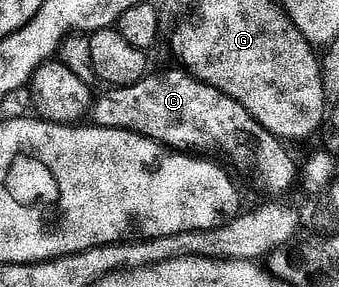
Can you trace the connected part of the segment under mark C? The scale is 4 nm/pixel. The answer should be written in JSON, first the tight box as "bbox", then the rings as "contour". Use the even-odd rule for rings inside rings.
{"bbox":[93,68,273,159],"contour":[[[184,68],[169,69],[166,73],[150,72],[141,81],[133,84],[110,88],[110,93],[105,93],[93,105],[93,117],[98,126],[103,129],[122,129],[150,137],[174,151],[193,151],[197,145],[197,129],[205,137],[210,137],[217,145],[225,148],[225,157],[232,159],[237,153],[244,153],[255,149],[261,153],[263,147],[269,147],[269,140],[273,134],[269,133],[255,120],[252,115],[241,106],[238,101],[225,97],[215,87],[198,81]]]}

